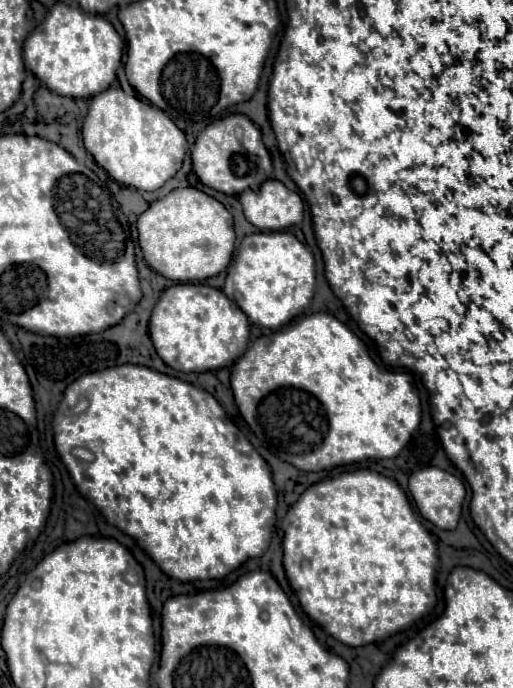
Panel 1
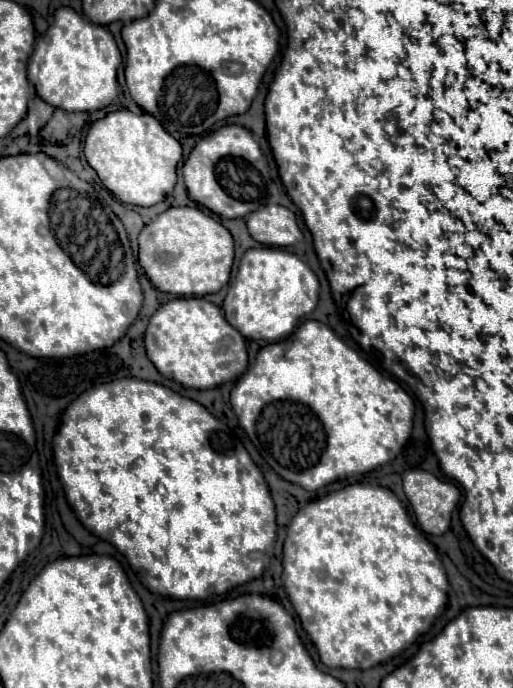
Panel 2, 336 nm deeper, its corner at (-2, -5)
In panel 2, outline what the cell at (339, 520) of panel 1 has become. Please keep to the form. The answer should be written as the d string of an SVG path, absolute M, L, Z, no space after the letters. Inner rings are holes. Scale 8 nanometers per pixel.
M351 484L345 486L337 492L327 494L325 498L317 498L313 502L309 502L307 506L303 506L291 520L289 528L287 528L287 538L283 544L283 584L285 590L289 594L289 600L301 620L303 630L311 636L313 644L319 650L319 658L325 666L329 668L359 668L359 670L367 670L375 664L387 662L389 658L393 658L395 654L399 654L401 650L405 650L407 646L411 646L415 642L417 636L425 634L431 624L435 622L435 618L443 612L445 604L447 604L447 574L441 566L441 560L433 548L433 544L425 538L425 534L409 520L407 510L403 508L401 500L383 486L371 486L371 484Z

